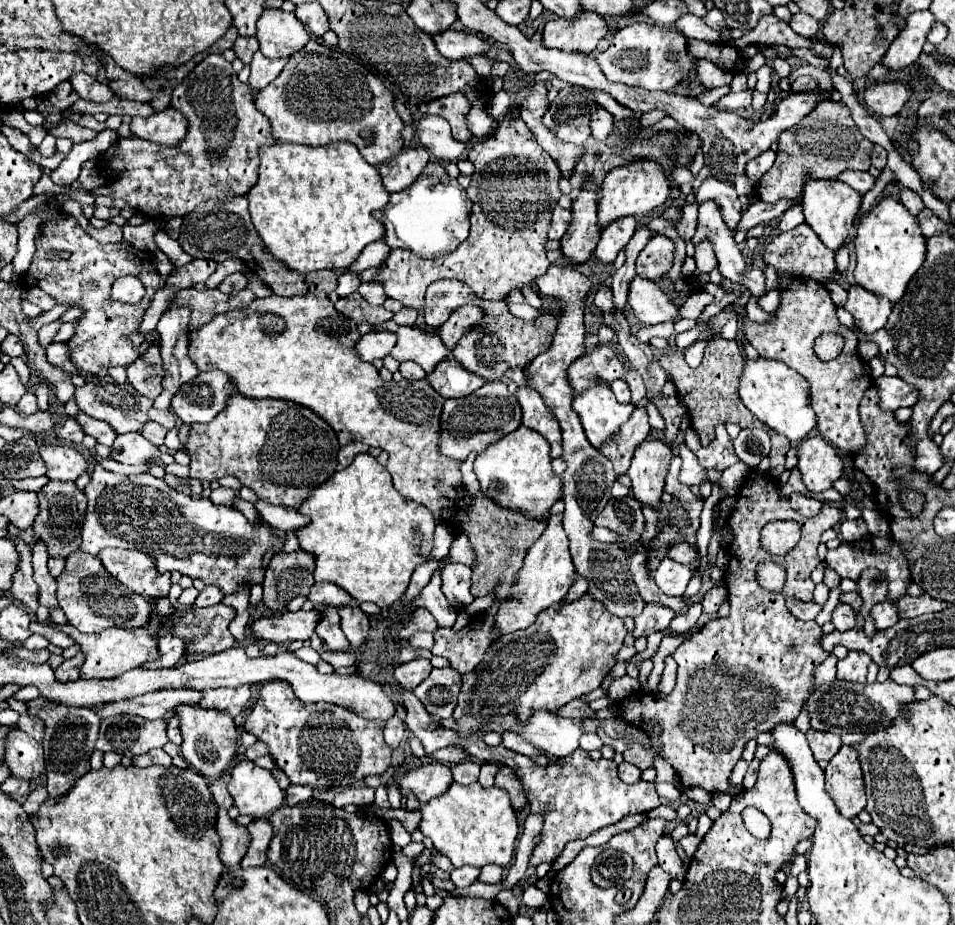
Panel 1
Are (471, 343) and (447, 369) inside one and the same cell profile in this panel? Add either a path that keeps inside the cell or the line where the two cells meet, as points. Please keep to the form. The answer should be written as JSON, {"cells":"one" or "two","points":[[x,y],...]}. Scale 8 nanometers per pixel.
{"cells":"two","points":[[451,355],[466,370],[468,370],[469,373],[477,374],[478,376],[480,376],[480,378],[483,378],[485,380],[485,383]]}

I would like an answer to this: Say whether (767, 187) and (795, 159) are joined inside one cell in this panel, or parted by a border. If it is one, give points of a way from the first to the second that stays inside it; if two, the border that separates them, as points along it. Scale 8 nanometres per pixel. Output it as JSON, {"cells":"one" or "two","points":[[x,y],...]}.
{"cells":"one","points":[[775,191]]}

